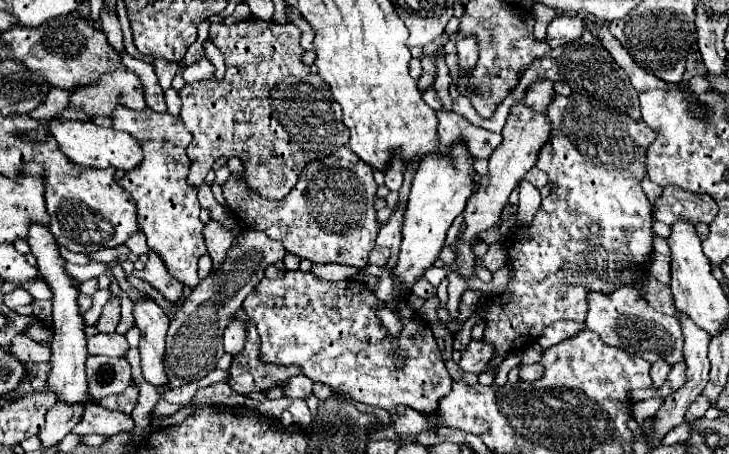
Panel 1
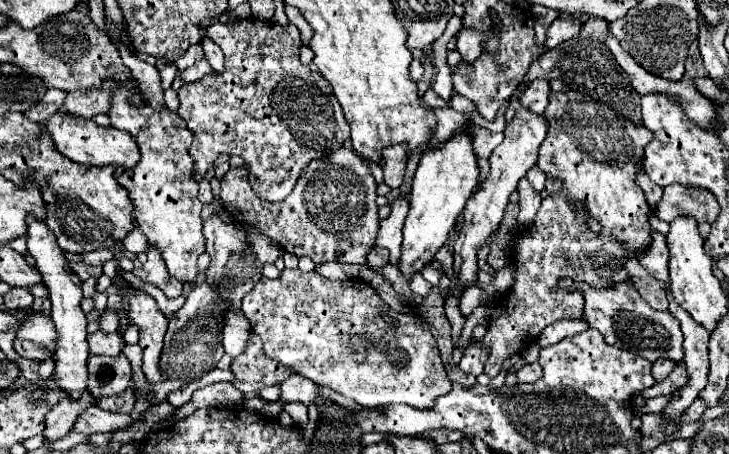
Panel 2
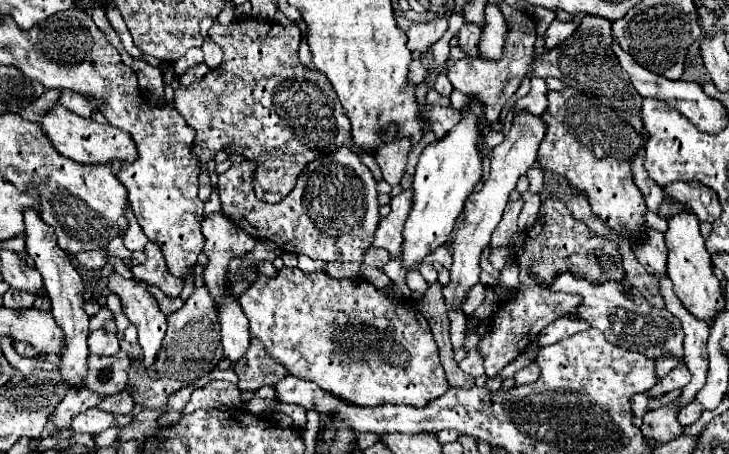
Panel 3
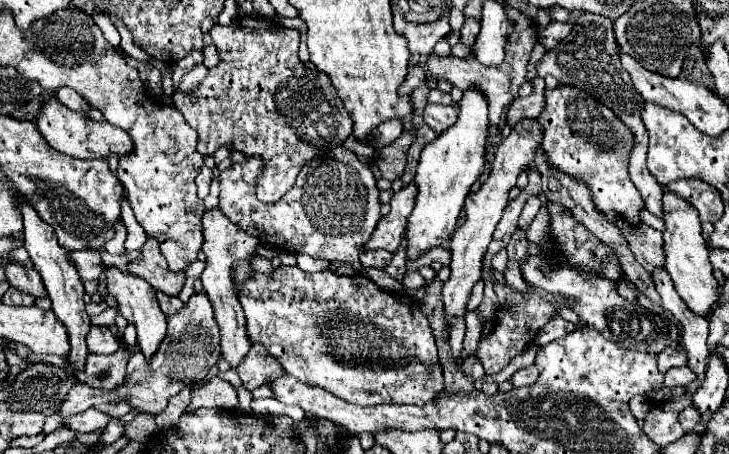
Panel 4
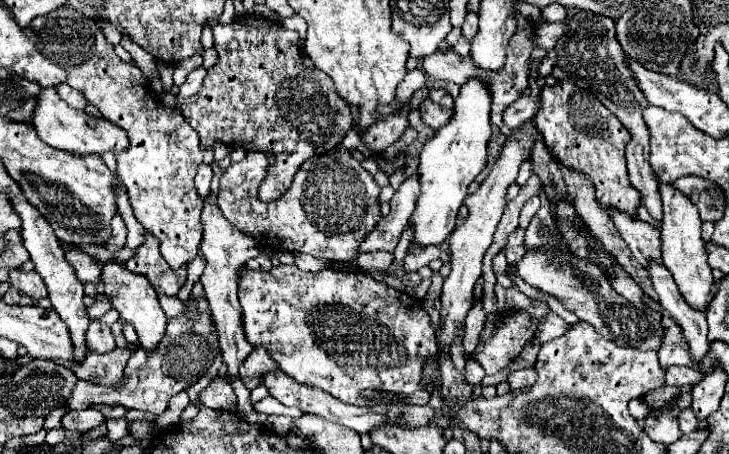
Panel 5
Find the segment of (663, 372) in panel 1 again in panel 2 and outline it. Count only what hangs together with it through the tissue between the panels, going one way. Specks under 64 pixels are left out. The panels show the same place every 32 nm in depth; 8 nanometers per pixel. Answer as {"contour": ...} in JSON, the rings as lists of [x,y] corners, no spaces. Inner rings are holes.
{"contour":[[[666,358],[656,360],[656,362],[654,362],[654,368],[652,368],[652,374],[656,376],[656,382],[664,380],[664,376],[668,376],[668,374],[674,370],[674,366],[676,366],[674,360],[666,360]]]}

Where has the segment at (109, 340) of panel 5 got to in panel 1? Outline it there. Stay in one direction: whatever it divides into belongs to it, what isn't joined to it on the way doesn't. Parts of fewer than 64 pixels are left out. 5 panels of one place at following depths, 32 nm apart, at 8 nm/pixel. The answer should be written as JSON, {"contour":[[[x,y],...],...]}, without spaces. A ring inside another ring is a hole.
{"contour":[[[102,334],[88,338],[88,352],[90,354],[104,354],[104,356],[124,356],[128,350],[128,342],[122,334]]]}

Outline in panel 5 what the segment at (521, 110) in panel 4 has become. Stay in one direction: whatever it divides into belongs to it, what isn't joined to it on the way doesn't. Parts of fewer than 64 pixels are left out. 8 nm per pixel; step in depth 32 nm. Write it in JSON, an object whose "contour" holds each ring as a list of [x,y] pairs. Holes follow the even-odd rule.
{"contour":[[[522,96],[520,100],[516,100],[514,104],[510,104],[510,106],[504,110],[502,120],[504,120],[504,124],[506,124],[510,130],[516,130],[516,128],[520,128],[522,124],[530,122],[532,116],[536,116],[538,106],[540,106],[538,98]]]}

